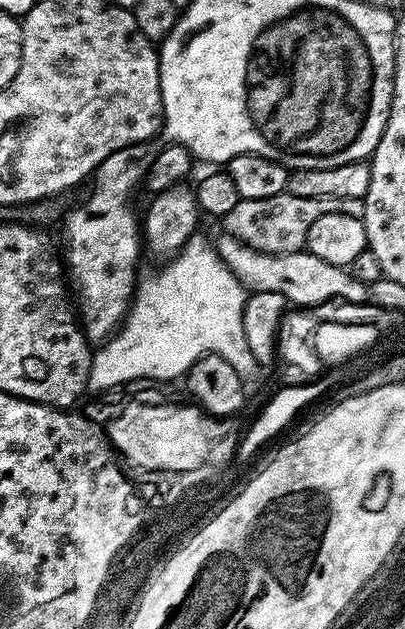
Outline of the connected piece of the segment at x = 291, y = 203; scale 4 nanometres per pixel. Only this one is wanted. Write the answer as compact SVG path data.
M288 193L258 199L240 198L233 210L223 217L224 230L256 251L272 255L295 253L305 247L311 225L315 225L323 213L335 213L338 209L338 204L332 199L295 197Z

